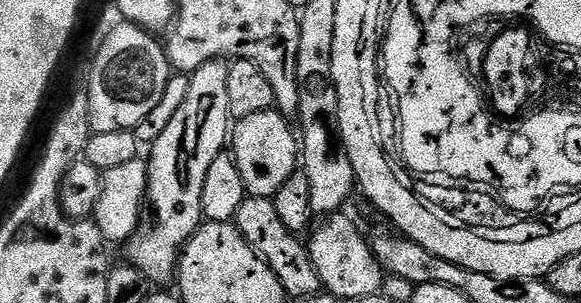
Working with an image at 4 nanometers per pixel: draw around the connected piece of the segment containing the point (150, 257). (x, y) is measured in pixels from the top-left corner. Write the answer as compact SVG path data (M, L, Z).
M223 60L206 63L195 73L191 74L188 82L186 103L178 107L174 119L158 135L158 139L150 146L152 157L148 162L148 195L147 204L152 209L152 218L145 220L136 229L136 234L126 243L128 249L127 260L137 269L144 272L149 282L172 281L180 259L180 251L184 248L188 238L196 234L202 224L204 208L202 207L202 189L206 187L207 171L213 166L214 161L225 152L230 141L230 118L228 108L230 99L226 99L226 79L228 78L228 65Z

